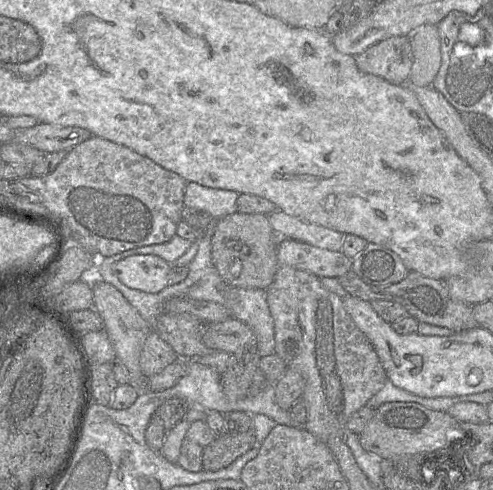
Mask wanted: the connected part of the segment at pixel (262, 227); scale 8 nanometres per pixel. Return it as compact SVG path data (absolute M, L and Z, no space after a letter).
M237 211L218 219L211 239L212 260L220 276L230 285L239 288L267 289L277 271L277 246L278 236L269 223L268 215Z

